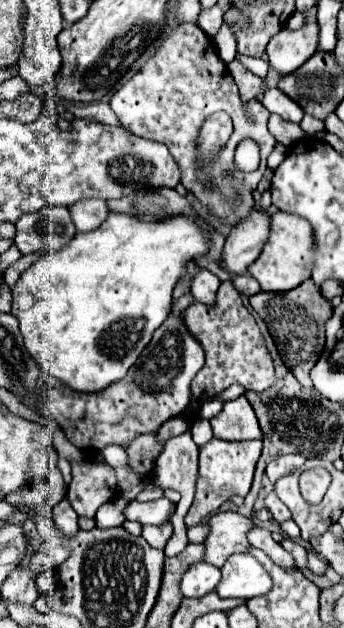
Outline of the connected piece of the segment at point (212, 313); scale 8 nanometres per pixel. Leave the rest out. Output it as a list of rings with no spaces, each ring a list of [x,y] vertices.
[[[230,280],[220,284],[214,308],[206,308],[206,304],[194,302],[184,310],[184,320],[192,336],[204,346],[206,352],[206,366],[198,372],[198,376],[192,382],[192,404],[186,410],[186,416],[196,418],[200,414],[202,402],[214,398],[230,384],[242,384],[246,390],[262,392],[274,382],[272,358],[266,350],[258,324],[242,304],[240,292],[234,288]]]

